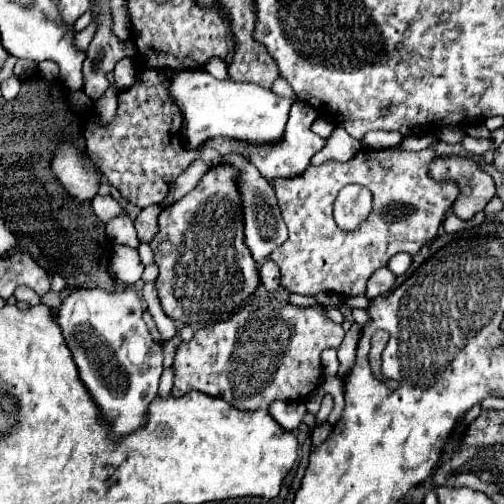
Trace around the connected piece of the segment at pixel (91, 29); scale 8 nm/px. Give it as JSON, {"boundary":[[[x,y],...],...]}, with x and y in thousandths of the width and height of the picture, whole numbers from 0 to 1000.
{"boundary":[[[185,38],[185,46],[181,46],[173,58],[165,58],[161,65],[149,65],[145,89],[149,89],[157,101],[169,101],[169,97],[177,93],[181,77],[185,77],[185,65],[188,65],[188,38]]]}

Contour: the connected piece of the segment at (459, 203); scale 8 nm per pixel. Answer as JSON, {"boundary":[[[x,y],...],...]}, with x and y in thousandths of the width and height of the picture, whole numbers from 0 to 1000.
{"boundary":[[[879,308],[851,327],[851,351],[863,359],[899,359],[911,371],[911,391],[899,403],[899,423],[911,435],[935,435],[958,419],[962,407],[982,391],[982,363],[950,323],[931,312]]]}

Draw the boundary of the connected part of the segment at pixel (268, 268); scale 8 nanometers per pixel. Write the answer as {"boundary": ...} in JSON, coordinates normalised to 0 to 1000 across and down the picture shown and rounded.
{"boundary":[[[526,514],[514,526],[514,554],[526,565],[526,573],[538,573],[538,577],[550,573],[554,569],[554,534],[550,534],[550,526],[542,526],[542,518]]]}

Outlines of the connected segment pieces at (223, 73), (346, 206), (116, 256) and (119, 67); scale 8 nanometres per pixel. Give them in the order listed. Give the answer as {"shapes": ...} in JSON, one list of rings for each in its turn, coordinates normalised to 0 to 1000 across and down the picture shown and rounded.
{"shapes":[[[[423,117],[423,129],[411,129],[407,133],[423,153],[435,153],[435,157],[450,157],[450,125],[438,121],[438,117]]],[[[688,367],[665,395],[665,438],[677,454],[700,454],[732,427],[736,383],[712,367]]],[[[230,486],[216,520],[216,538],[228,554],[244,558],[248,565],[264,565],[280,554],[284,522],[276,514],[276,502],[260,490]]],[[[244,113],[232,129],[228,129],[228,169],[232,177],[256,177],[256,169],[264,169],[272,141],[268,141],[268,125],[260,113]]]]}

